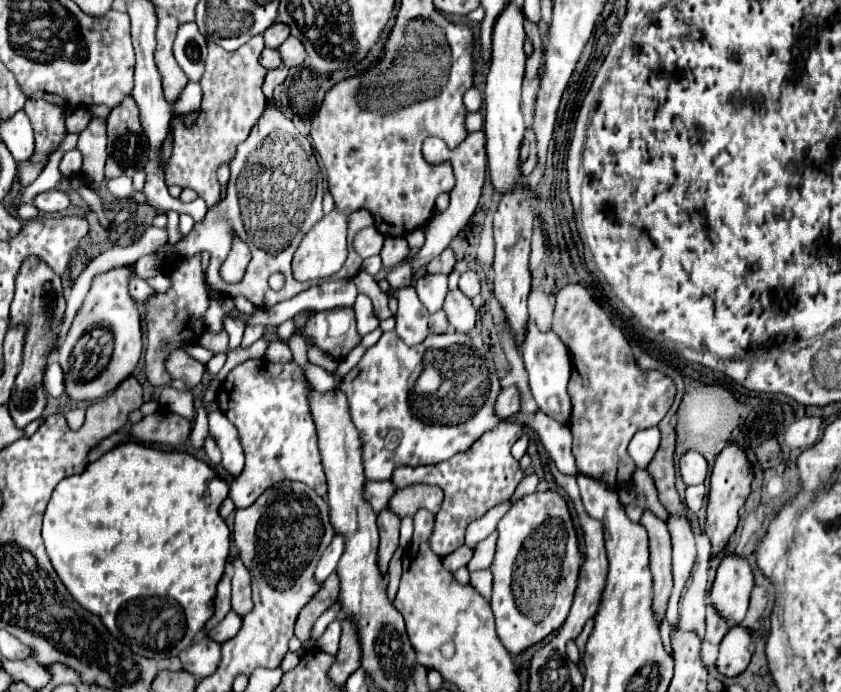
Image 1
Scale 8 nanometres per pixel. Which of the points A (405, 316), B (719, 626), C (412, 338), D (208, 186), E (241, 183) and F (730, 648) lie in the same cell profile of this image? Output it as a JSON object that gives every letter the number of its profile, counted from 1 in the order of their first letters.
{"A":1,"B":2,"C":1,"D":3,"E":4,"F":5}

